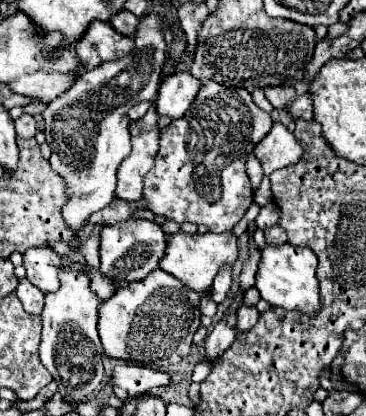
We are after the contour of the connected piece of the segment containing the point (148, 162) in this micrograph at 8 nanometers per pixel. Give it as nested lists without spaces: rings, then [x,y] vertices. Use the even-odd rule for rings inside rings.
[[[150,108],[142,120],[130,124],[132,152],[122,160],[118,168],[116,186],[116,198],[124,202],[136,202],[142,198],[142,180],[146,172],[152,168],[158,152],[160,132],[156,120],[156,108]]]

